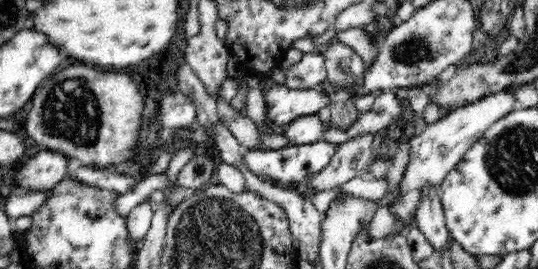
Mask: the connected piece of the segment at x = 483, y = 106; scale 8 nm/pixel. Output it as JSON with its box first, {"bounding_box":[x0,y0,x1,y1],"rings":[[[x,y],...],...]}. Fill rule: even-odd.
{"bounding_box":[389,88,518,237],"rings":[[[507,88],[495,93],[495,95],[483,97],[471,104],[457,107],[457,109],[450,111],[447,117],[443,117],[441,121],[426,124],[408,141],[408,163],[399,181],[398,196],[395,196],[390,203],[393,217],[396,221],[404,223],[402,227],[406,228],[403,231],[396,230],[389,237],[402,235],[406,230],[416,225],[415,211],[419,207],[419,201],[423,199],[423,192],[421,191],[427,187],[439,188],[451,170],[455,169],[457,163],[463,159],[463,155],[467,153],[468,149],[471,149],[471,145],[487,131],[487,128],[518,107],[506,90]]]}

